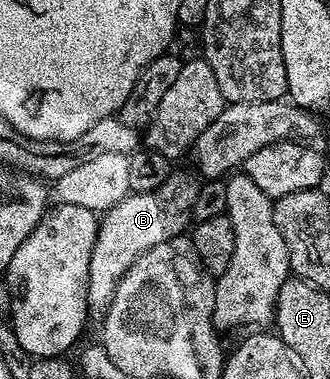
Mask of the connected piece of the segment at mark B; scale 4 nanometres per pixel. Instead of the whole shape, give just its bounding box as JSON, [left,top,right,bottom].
[86,182,194,320]

